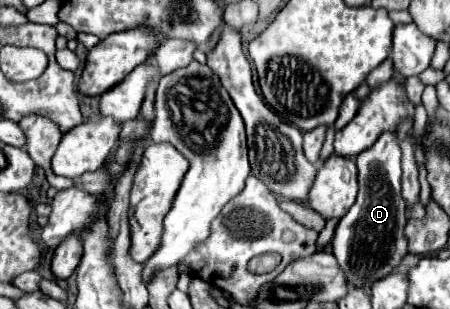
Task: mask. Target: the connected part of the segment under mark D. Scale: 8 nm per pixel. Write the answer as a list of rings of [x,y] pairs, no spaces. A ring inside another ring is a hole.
[[[384,131],[376,143],[356,157],[358,167],[358,197],[350,211],[338,221],[334,237],[330,241],[332,253],[338,259],[340,269],[344,271],[350,285],[370,285],[388,273],[402,261],[406,255],[404,239],[404,199],[400,195],[400,145],[396,133]]]

